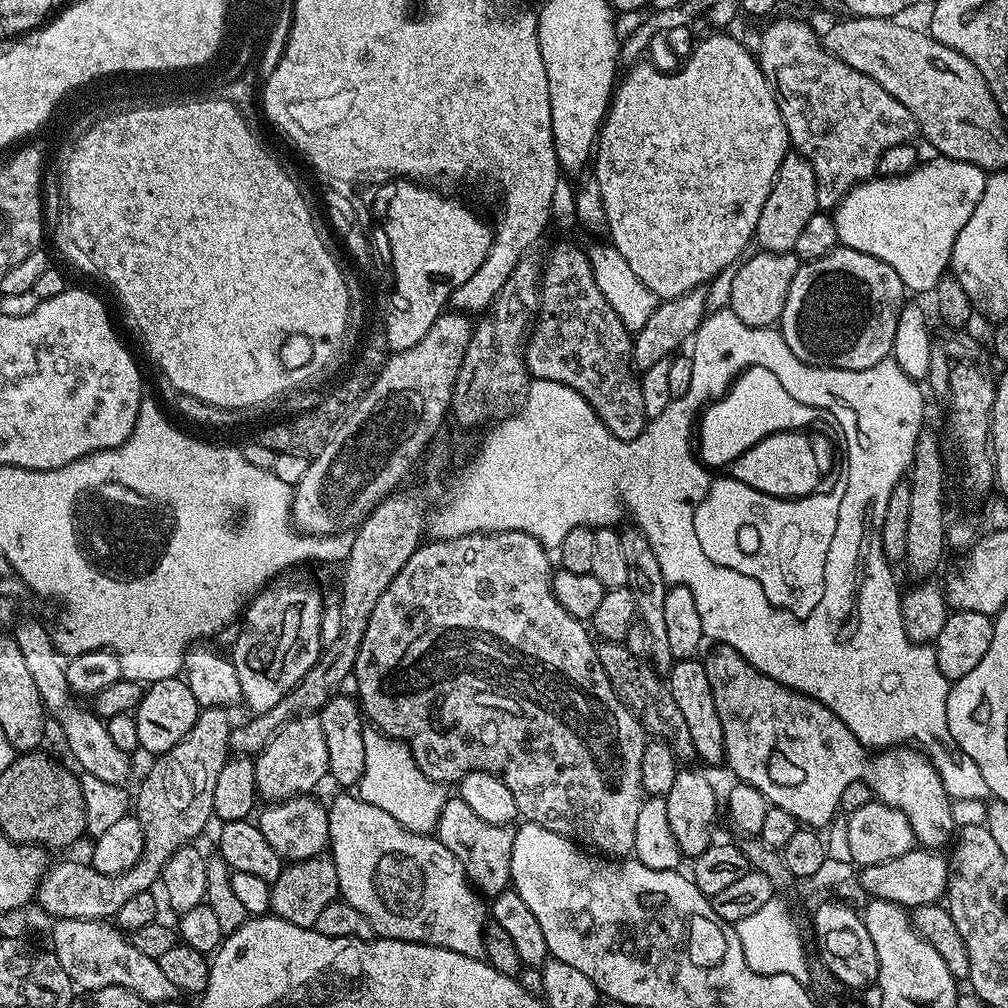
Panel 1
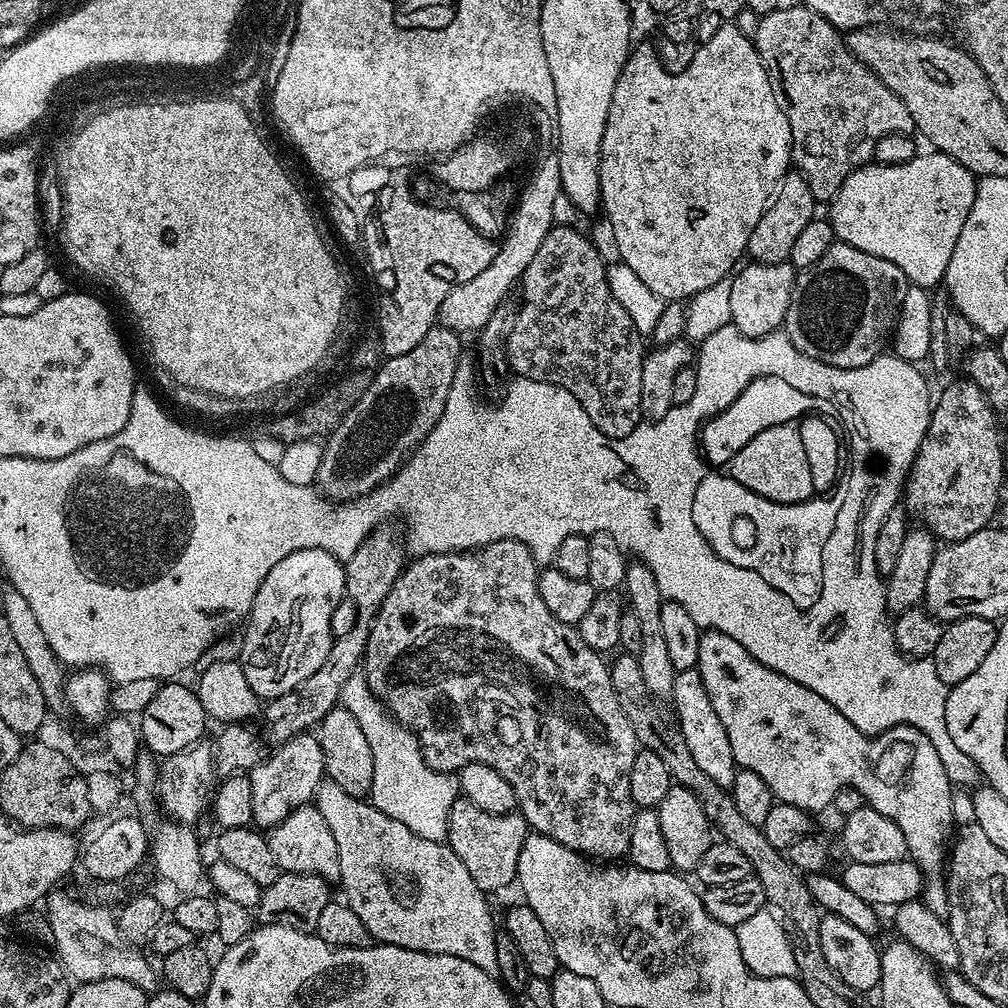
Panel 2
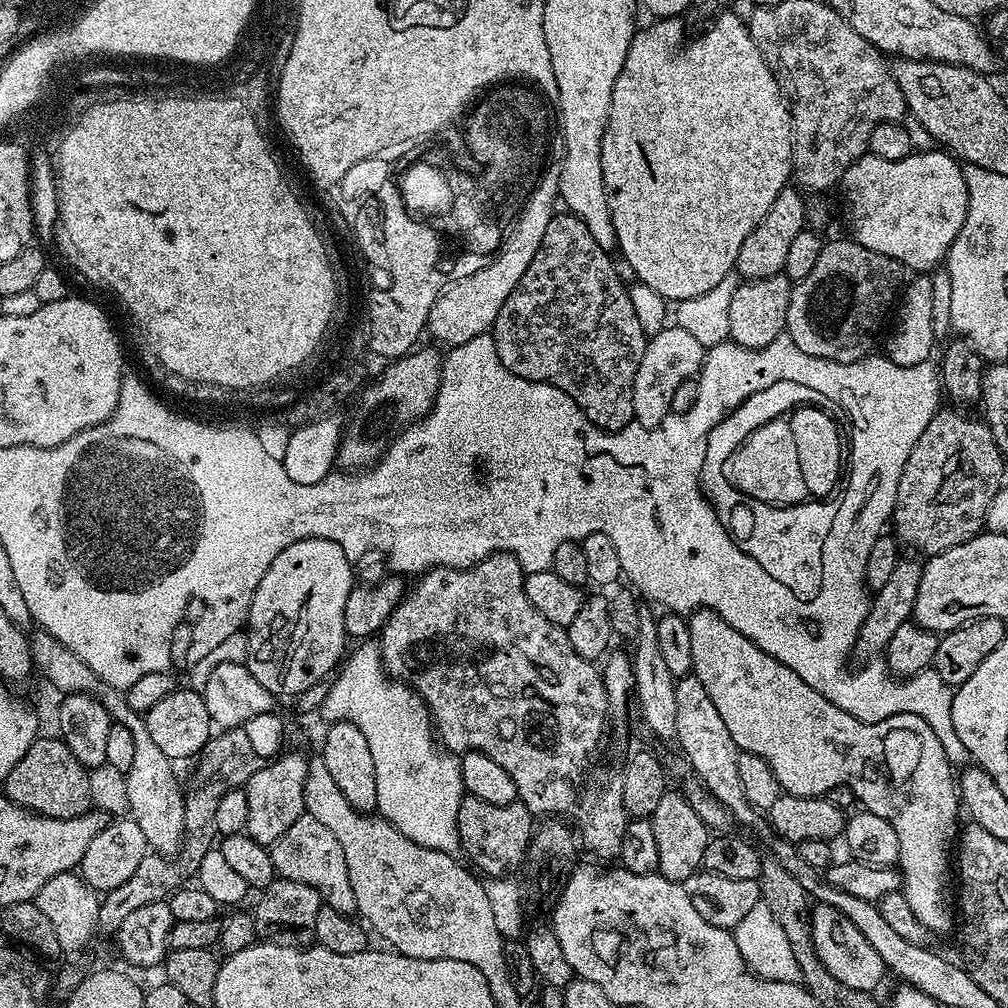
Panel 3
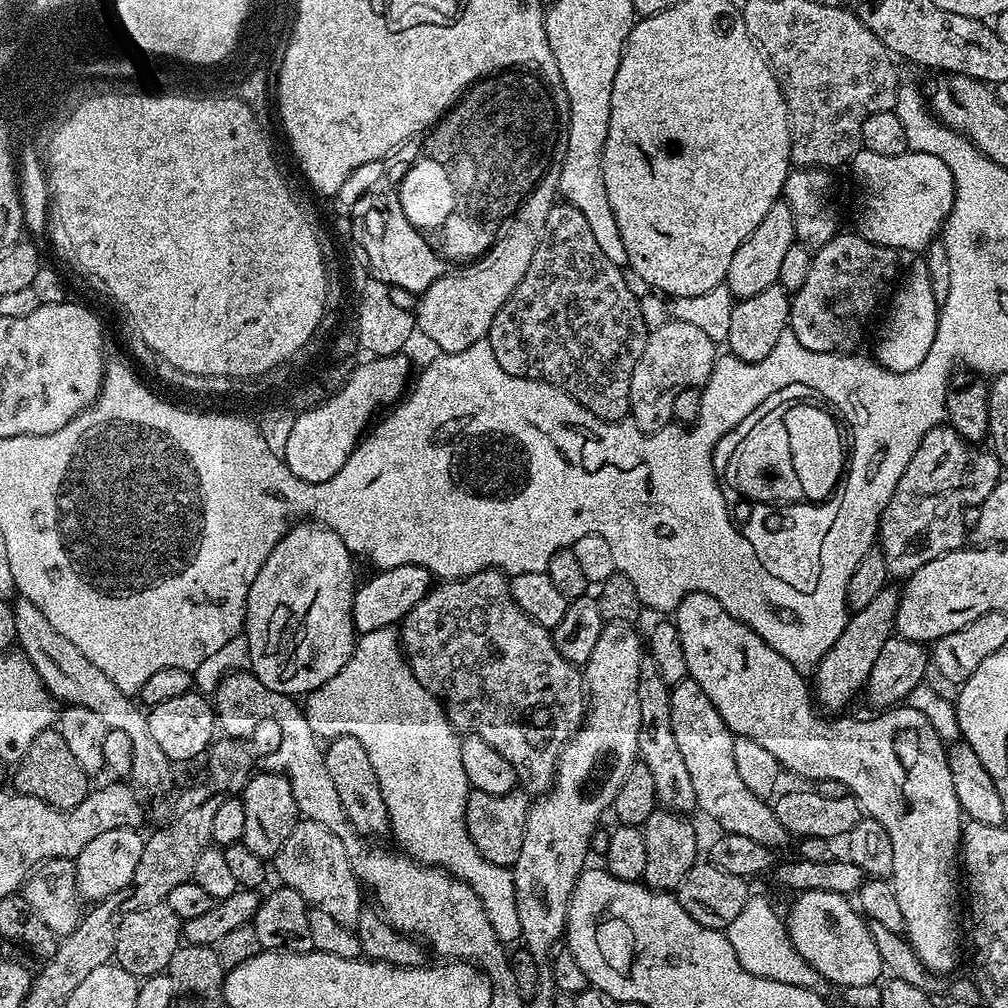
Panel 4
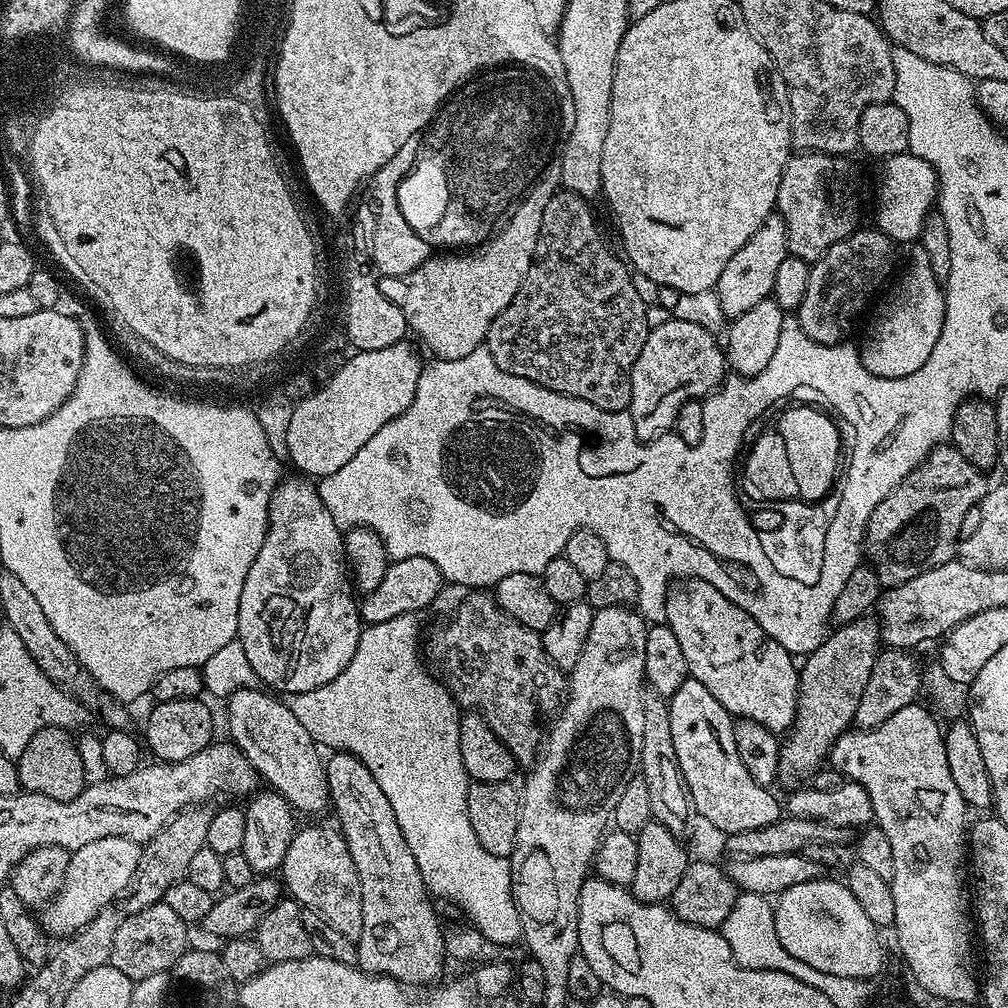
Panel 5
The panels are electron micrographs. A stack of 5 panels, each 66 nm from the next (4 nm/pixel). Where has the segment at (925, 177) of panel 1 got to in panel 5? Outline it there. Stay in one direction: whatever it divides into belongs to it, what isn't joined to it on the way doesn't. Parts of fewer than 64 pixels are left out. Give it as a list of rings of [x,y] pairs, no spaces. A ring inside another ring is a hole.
[[[906,151],[897,156],[889,156],[883,161],[880,172],[880,197],[876,200],[875,227],[893,240],[919,241],[920,231],[926,218],[933,211],[938,200],[936,172],[922,158]]]

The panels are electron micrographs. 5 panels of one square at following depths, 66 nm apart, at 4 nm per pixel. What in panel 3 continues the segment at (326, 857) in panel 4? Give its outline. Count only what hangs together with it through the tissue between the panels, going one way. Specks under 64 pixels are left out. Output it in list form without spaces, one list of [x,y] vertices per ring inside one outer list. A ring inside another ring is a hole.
[[[303,815],[270,846],[272,861],[276,867],[277,877],[281,880],[306,882],[306,886],[314,886],[318,890],[321,901],[327,907],[338,910],[342,914],[352,916],[356,912],[354,889],[350,887],[350,870],[346,870],[346,858],[342,855],[342,846],[338,846],[338,838],[318,822],[318,818]]]

